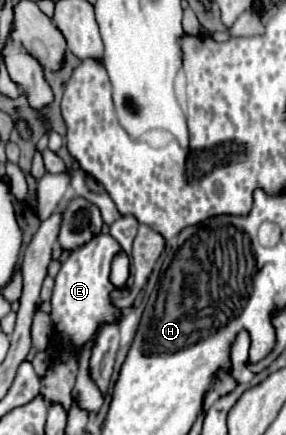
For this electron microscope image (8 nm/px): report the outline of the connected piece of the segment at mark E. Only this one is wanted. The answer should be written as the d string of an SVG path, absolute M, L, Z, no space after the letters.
M99 233L89 243L75 249L61 265L51 297L51 317L55 321L55 331L63 337L57 345L65 351L81 351L83 343L95 337L95 329L101 321L115 323L121 319L121 313L109 303L109 293L113 291L109 283L109 263L117 251L121 251L119 243L109 233Z

